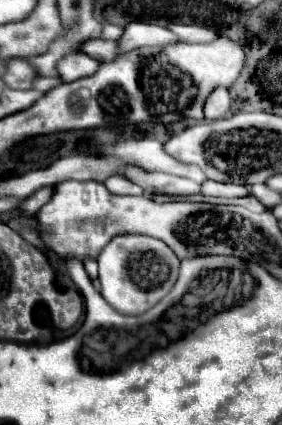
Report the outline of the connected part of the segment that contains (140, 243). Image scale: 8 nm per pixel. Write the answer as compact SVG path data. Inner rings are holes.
M118 234L98 256L100 294L120 314L142 314L172 290L178 266L178 256L162 240L146 234Z

